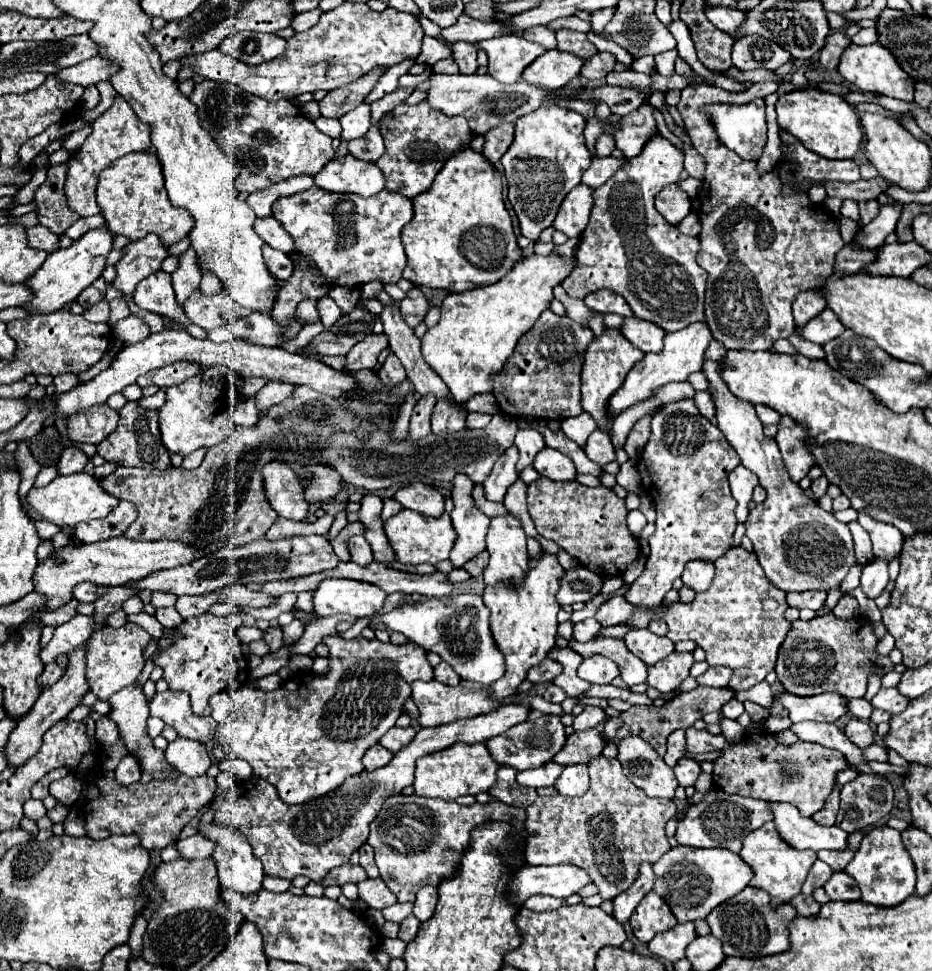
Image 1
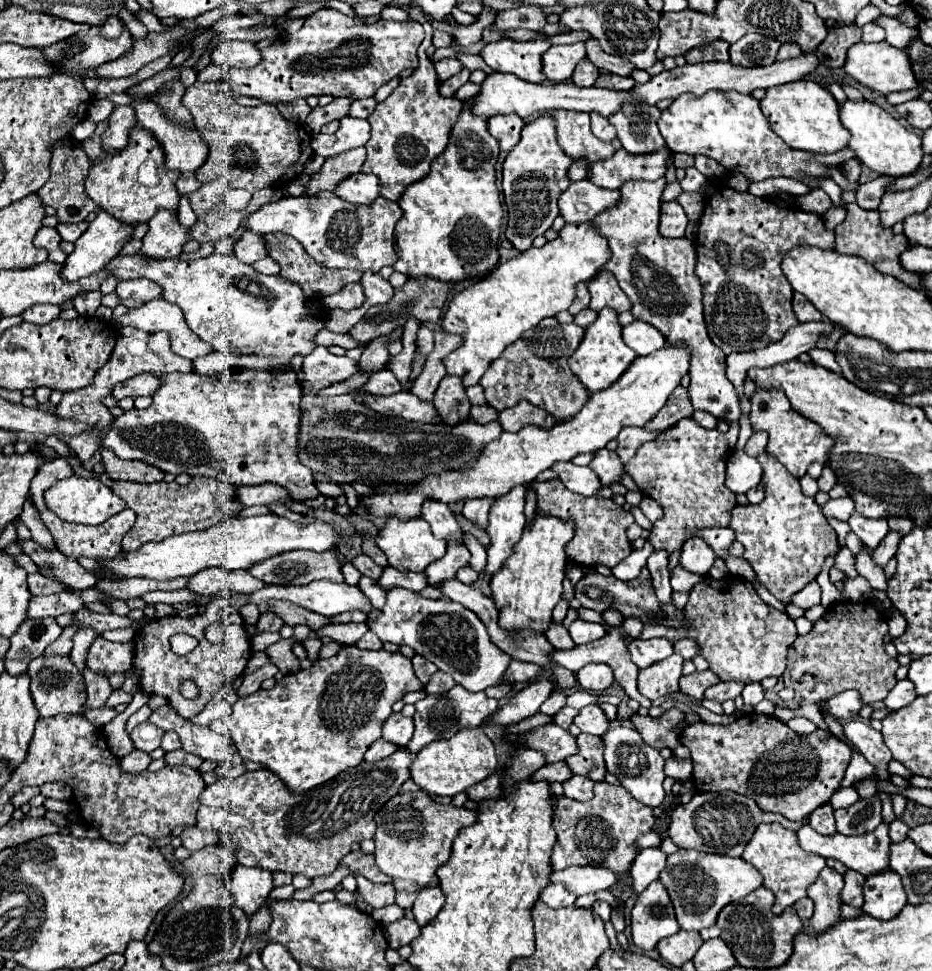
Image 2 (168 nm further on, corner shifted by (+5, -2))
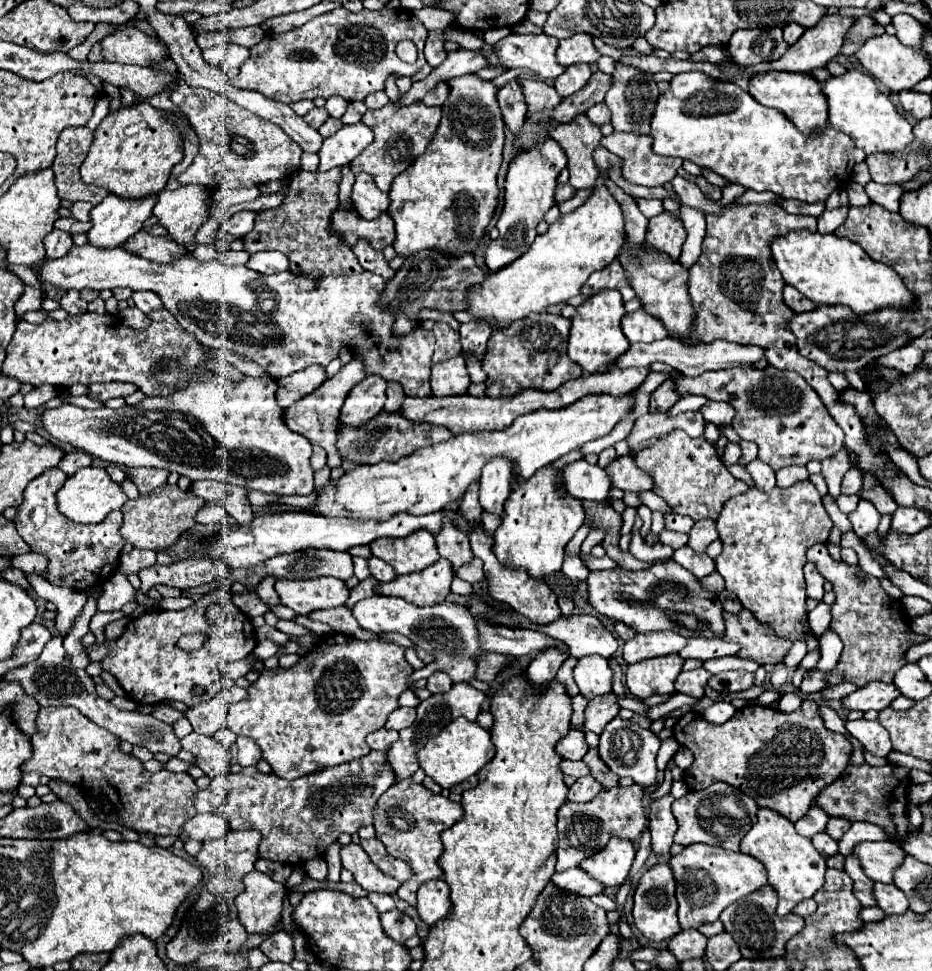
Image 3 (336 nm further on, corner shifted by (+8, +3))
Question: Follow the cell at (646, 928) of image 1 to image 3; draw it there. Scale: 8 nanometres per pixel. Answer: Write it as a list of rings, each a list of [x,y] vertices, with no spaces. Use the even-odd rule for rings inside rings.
[[[658,863],[642,875],[640,885],[636,887],[634,893],[634,925],[648,941],[666,941],[680,931],[674,889],[676,889],[676,881],[666,863]]]

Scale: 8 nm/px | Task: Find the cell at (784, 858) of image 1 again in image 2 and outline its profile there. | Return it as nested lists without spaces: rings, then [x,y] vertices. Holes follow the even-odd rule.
[[[777,822],[771,824],[759,824],[753,838],[745,846],[743,860],[753,864],[765,878],[763,886],[769,888],[775,894],[773,914],[779,916],[787,906],[793,906],[797,900],[807,896],[807,888],[817,880],[819,872],[825,868],[825,858],[817,856],[813,852],[805,852],[799,846],[797,834],[793,830],[783,828]]]

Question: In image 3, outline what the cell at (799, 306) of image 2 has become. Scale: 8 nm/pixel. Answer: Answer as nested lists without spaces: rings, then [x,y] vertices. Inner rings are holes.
[[[790,285],[784,287],[784,303],[786,303],[794,313],[804,313],[804,311],[814,311],[814,309],[816,309],[816,305],[814,305],[810,299],[806,299],[798,289],[794,289],[794,287],[790,287]]]

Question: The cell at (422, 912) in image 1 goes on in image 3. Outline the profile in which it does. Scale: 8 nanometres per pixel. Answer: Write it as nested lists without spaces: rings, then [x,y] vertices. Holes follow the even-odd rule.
[[[434,879],[434,881],[426,881],[420,885],[418,889],[418,899],[416,899],[416,909],[418,915],[424,923],[434,925],[436,921],[444,919],[450,909],[450,897],[448,897],[448,885],[442,879]]]

